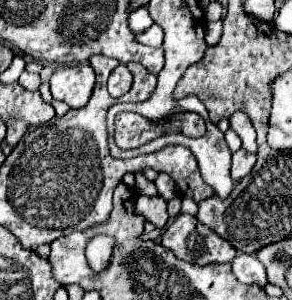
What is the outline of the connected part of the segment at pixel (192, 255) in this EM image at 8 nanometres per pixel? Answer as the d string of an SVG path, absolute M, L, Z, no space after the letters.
M179 214L167 228L161 238L163 246L169 248L179 260L193 264L211 264L211 262L231 262L237 250L219 238L209 226L197 222L189 214Z

